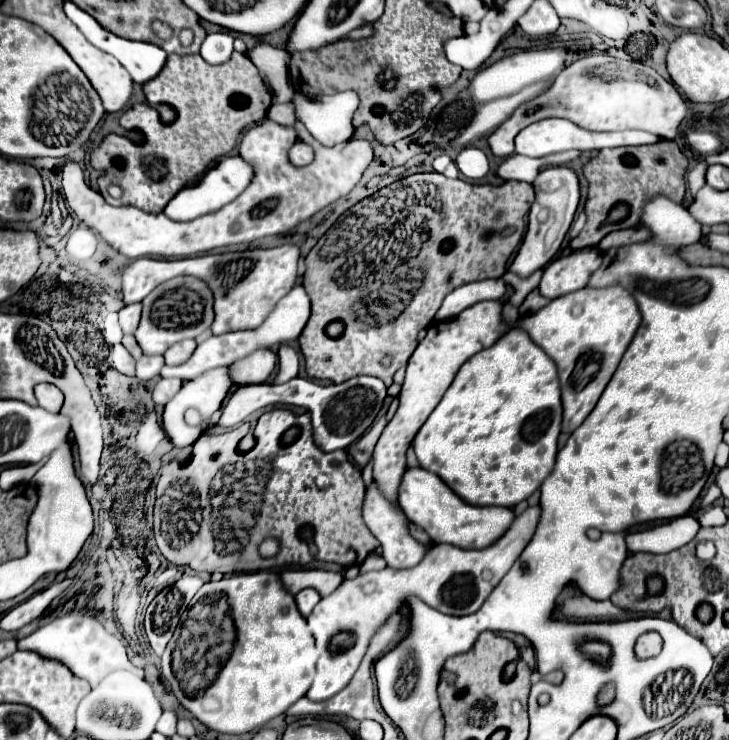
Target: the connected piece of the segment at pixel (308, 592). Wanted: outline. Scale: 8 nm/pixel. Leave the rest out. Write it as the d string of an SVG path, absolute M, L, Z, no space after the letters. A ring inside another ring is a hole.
M303 589L303 591L299 591L297 595L295 595L295 601L297 601L297 607L299 607L299 611L301 611L301 615L303 617L307 617L311 611L313 611L313 607L319 603L319 593L315 591L315 589Z

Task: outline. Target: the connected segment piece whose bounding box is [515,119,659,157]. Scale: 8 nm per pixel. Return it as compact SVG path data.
M543 119L529 127L525 127L517 139L515 139L515 153L527 155L527 157L545 157L559 151L569 149L581 149L581 151L593 151L593 149L605 149L605 147L621 147L621 145L647 145L657 143L659 139L645 131L621 131L621 133L591 133L587 129L579 129L579 125L567 121L567 119Z

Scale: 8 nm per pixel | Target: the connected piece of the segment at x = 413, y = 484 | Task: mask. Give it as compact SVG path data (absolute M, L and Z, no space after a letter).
M421 467L407 469L399 487L399 505L407 519L427 531L435 543L451 543L461 549L483 549L495 543L507 527L511 527L515 513L507 507L473 507L459 499L435 473Z

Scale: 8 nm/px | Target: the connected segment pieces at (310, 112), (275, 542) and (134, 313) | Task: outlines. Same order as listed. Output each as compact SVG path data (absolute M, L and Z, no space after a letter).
M348 90L336 93L334 95L321 95L321 97L309 98L305 97L300 92L296 92L291 101L293 107L295 107L295 119L301 121L307 131L321 143L321 145L327 145L327 147L333 147L333 145L339 145L339 143L345 143L347 139L353 137L353 113L359 105L359 97L354 91Z
M269 537L259 545L259 553L261 553L261 557L273 557L277 553L277 547L279 547L279 539Z
M141 303L127 305L119 311L119 323L121 323L123 333L135 333L139 319L141 319Z

